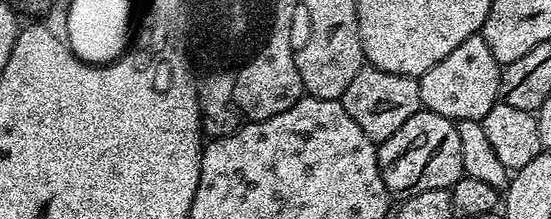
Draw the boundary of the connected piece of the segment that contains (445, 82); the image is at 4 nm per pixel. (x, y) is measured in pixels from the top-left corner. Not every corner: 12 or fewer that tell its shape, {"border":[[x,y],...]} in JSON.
{"border":[[483,34],[419,76],[425,111],[483,120],[501,63]]}

